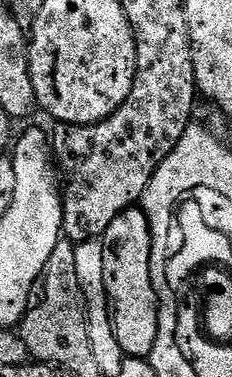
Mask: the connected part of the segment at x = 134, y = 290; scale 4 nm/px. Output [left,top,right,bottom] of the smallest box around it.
[100,207,159,359]

